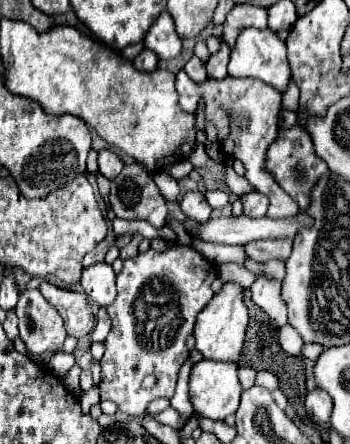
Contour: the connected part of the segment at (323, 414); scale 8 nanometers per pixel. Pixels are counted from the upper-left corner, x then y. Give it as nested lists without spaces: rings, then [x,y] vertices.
[[[314,388],[306,394],[306,400],[304,400],[304,406],[306,406],[306,412],[308,416],[318,422],[318,424],[326,424],[332,416],[332,400],[330,400],[330,394],[324,392],[322,388]]]

